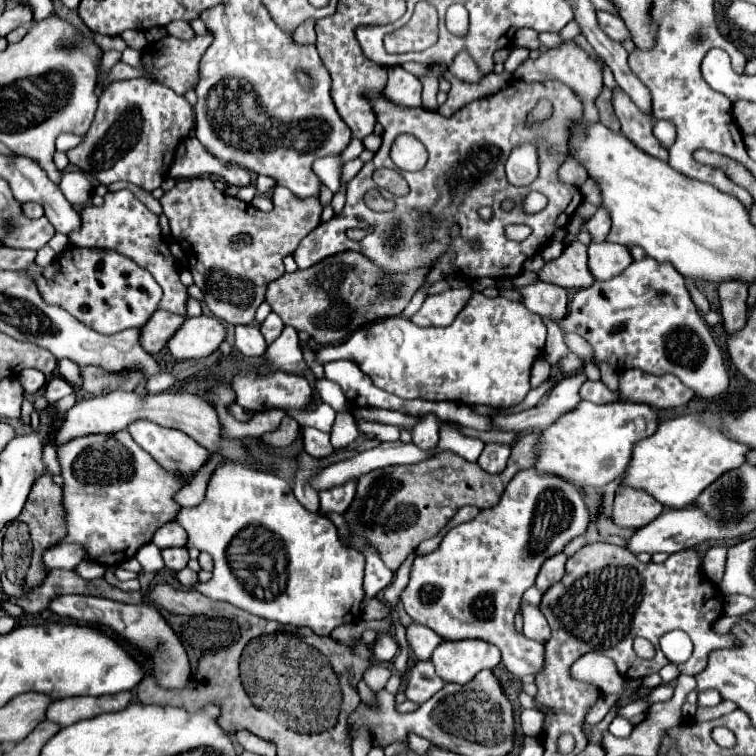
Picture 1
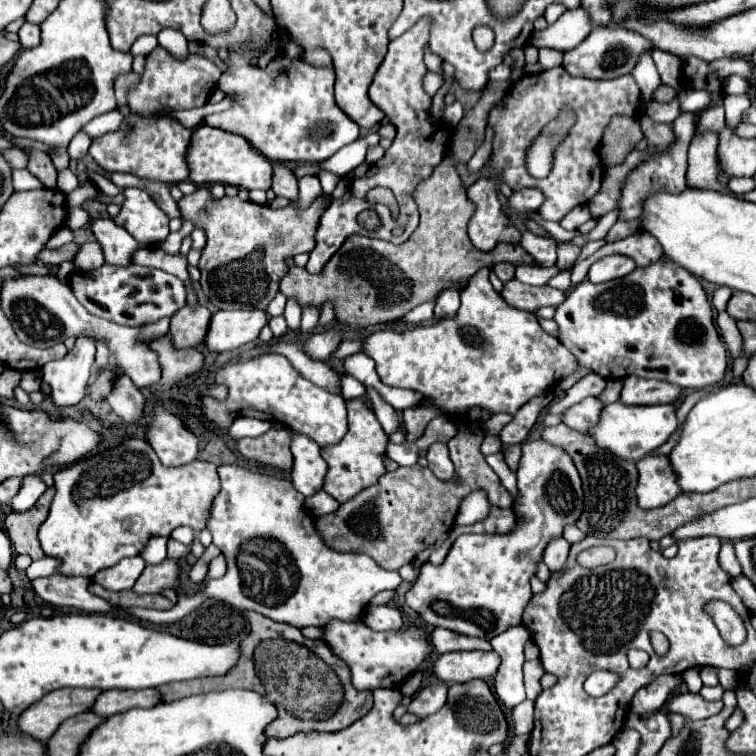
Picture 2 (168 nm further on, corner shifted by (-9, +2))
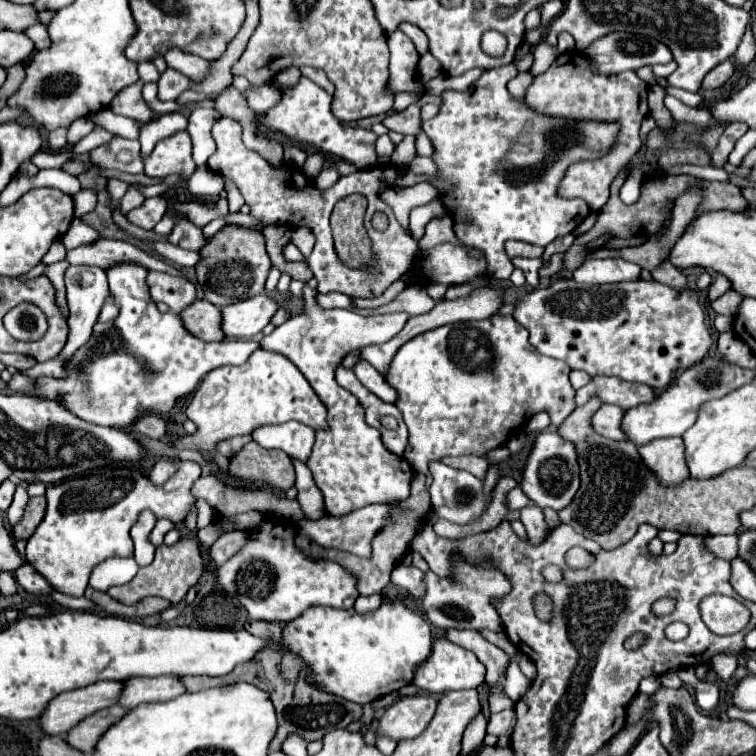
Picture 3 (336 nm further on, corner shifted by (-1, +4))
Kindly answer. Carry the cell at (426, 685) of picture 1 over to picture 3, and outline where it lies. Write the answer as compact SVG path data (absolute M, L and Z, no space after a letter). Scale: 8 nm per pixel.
M430 693L402 697L380 717L376 737L390 737L396 743L414 739L430 725L434 711L436 699Z

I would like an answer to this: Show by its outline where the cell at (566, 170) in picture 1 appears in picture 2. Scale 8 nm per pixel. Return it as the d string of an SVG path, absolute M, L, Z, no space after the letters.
M594 27L592 33L578 47L564 53L562 67L570 75L578 75L586 79L616 79L630 73L630 69L638 61L638 55L644 51L650 53L652 45L638 33L632 33L624 27Z

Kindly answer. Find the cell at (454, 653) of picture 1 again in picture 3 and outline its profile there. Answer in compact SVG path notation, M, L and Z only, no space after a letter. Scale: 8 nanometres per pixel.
M438 637L432 643L432 653L428 661L424 661L416 669L414 685L422 687L428 693L448 693L448 691L458 691L458 689L474 689L484 683L484 675L486 675L486 669L474 653L470 653L468 649L462 649L460 645L446 641L444 637Z

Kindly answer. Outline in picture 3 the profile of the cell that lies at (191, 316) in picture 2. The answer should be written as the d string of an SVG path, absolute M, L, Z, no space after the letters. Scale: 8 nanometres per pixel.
M204 299L194 301L186 311L180 313L186 329L192 335L200 337L202 341L222 341L224 339L220 315L222 315L220 307Z

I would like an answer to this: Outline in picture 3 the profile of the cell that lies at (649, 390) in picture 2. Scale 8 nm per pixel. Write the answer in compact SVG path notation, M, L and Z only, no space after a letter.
M592 377L592 381L576 391L576 405L584 405L590 397L598 397L602 403L612 403L622 409L644 405L654 401L654 389L642 383L628 383L618 377Z

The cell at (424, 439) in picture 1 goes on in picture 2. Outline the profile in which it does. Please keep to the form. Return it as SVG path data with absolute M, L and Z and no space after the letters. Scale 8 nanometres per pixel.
M432 443L428 453L426 453L426 459L428 459L428 467L432 469L432 473L438 477L438 479L454 479L454 465L450 461L450 453L448 453L448 445L446 443Z

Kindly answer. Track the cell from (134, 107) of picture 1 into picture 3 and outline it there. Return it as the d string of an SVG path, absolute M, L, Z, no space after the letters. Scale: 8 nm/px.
M180 131L156 143L154 151L144 159L144 173L148 177L168 177L174 173L188 179L196 171L192 159L192 141L188 131Z

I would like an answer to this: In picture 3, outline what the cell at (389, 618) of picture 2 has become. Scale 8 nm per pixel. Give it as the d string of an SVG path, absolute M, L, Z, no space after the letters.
M374 593L374 595L360 595L360 597L356 599L354 609L356 609L358 613L368 613L368 611L378 609L380 605L382 605L382 595L380 595L380 593Z

